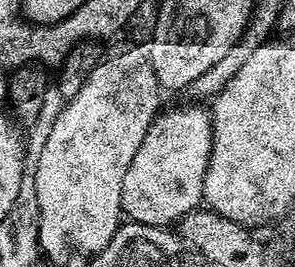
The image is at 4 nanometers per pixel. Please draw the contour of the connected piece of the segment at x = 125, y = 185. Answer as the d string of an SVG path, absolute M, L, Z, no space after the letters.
M184 104L188 105L174 109L170 113L163 112L157 117L150 131L146 131L142 147L134 151L134 159L126 171L126 179L122 179L122 207L124 213L133 221L172 227L203 202L204 180L212 150L212 114L203 104Z

